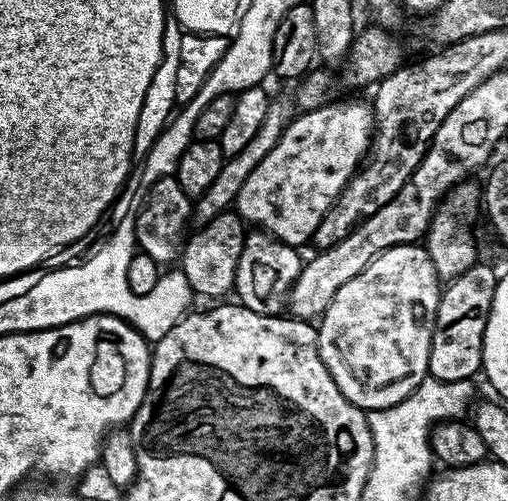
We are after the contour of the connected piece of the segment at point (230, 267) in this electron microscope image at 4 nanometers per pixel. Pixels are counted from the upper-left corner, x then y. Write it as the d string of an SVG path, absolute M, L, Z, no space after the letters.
M227 211L216 215L216 219L212 219L207 225L195 228L195 233L191 232L185 240L180 254L180 272L199 298L222 299L226 292L229 294L233 290L236 263L240 263L240 253L244 251L244 239L248 232L245 224L247 222L237 212Z

